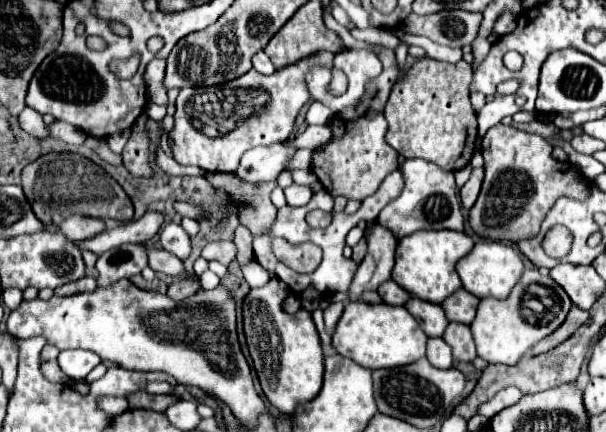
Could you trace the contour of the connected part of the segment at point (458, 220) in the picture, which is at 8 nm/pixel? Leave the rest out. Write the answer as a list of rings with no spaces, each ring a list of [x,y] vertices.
[[[408,159],[400,169],[406,181],[404,191],[398,199],[382,209],[382,215],[378,215],[378,221],[382,221],[384,227],[390,227],[396,239],[402,239],[420,229],[464,229],[464,217],[460,211],[460,201],[456,197],[454,173],[444,171],[424,159]]]

